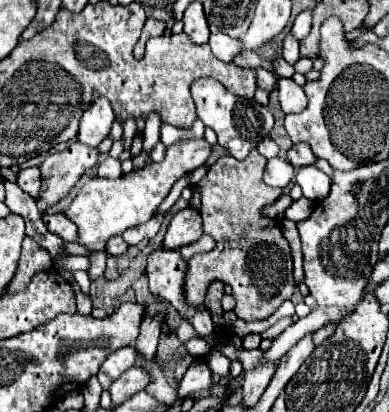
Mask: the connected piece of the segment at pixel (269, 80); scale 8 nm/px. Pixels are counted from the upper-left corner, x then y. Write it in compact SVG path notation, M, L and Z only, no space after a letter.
M262 67L256 69L256 79L258 79L258 87L262 87L262 89L268 91L268 93L272 93L272 89L274 89L276 83L278 83L276 75L270 73L270 71L266 71L266 69L262 69Z

